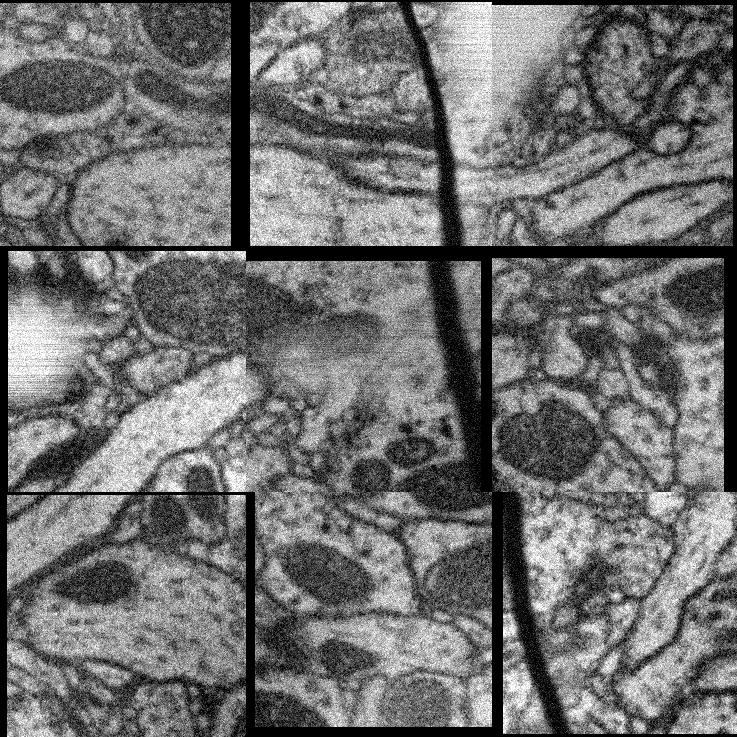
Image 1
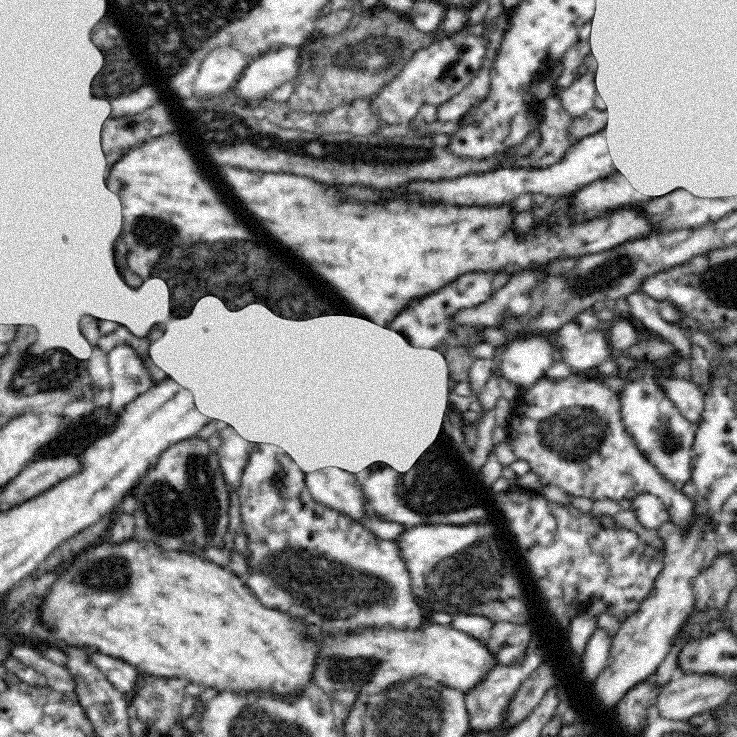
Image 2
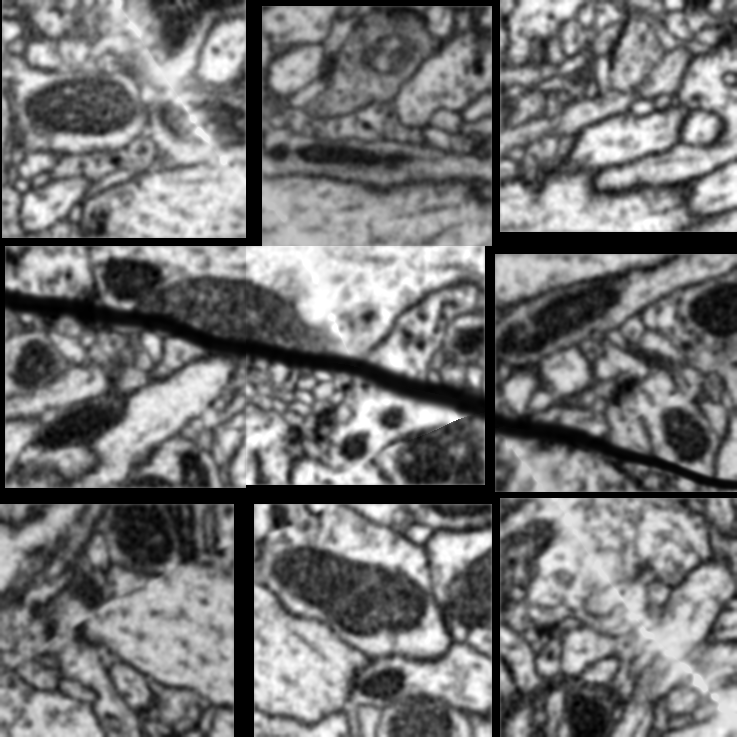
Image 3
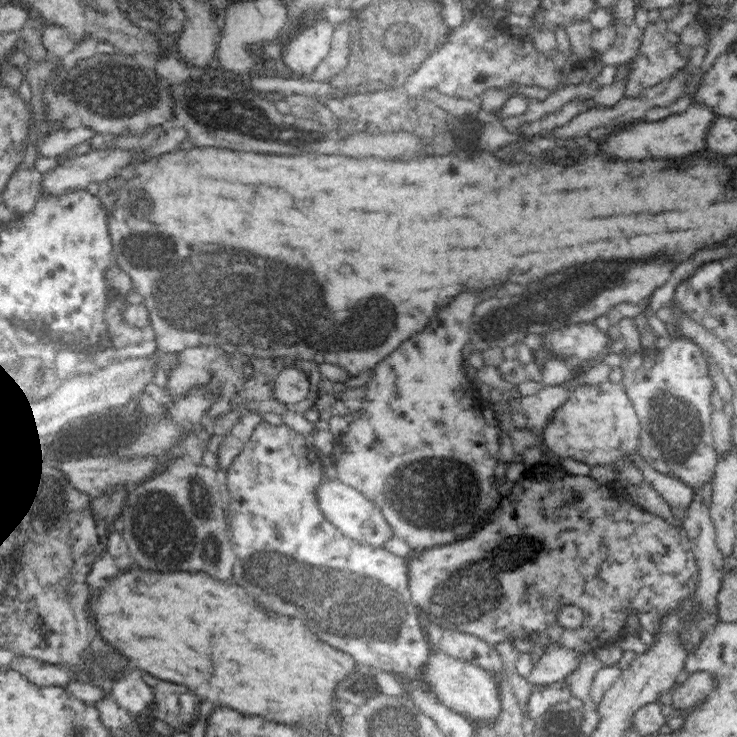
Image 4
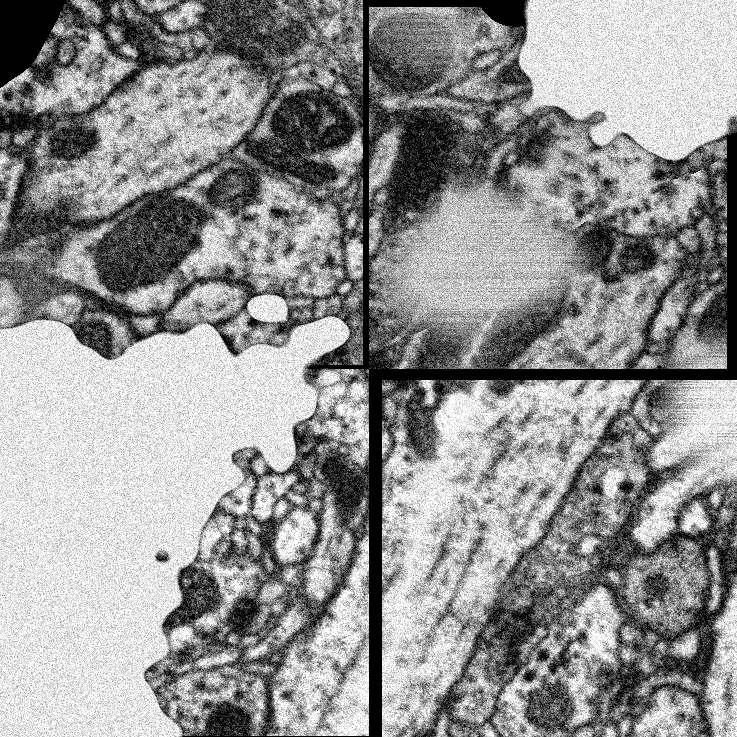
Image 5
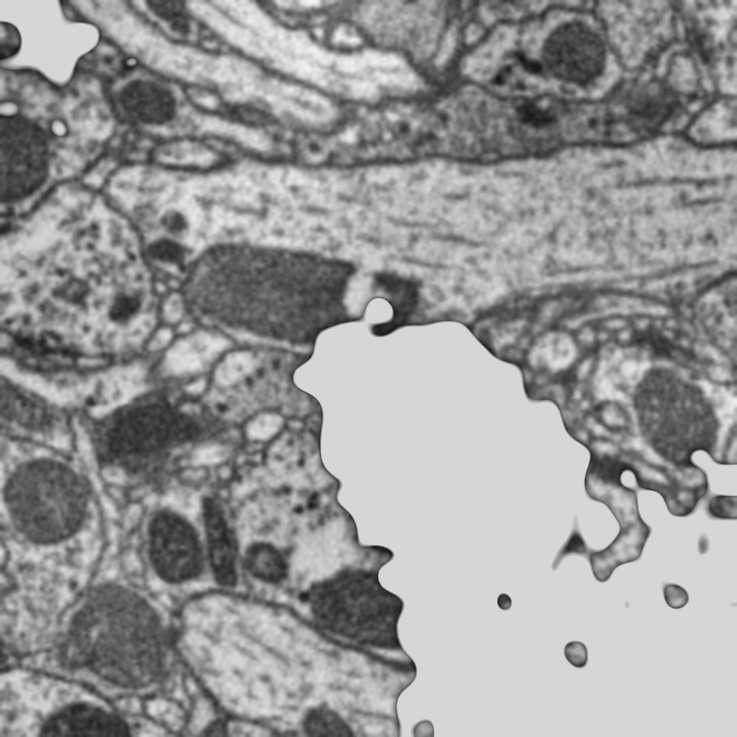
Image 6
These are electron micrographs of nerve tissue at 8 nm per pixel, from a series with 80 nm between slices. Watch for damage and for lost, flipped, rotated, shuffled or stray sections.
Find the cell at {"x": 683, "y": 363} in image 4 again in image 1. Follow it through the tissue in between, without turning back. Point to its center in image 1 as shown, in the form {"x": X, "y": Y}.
{"x": 636, "y": 429}

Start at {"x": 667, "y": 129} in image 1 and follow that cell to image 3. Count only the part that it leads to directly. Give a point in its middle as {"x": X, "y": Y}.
{"x": 702, "y": 128}

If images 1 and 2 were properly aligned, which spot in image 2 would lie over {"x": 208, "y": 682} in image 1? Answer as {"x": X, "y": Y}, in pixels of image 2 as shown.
{"x": 198, "y": 676}

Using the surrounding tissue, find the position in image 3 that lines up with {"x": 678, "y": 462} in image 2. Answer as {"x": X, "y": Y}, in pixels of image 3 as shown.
{"x": 699, "y": 462}

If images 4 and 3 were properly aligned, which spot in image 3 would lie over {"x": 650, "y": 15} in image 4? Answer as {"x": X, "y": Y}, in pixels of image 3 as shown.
{"x": 639, "y": 7}

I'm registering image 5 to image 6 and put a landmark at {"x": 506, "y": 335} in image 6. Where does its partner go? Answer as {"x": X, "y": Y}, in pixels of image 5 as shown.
{"x": 335, "y": 501}

